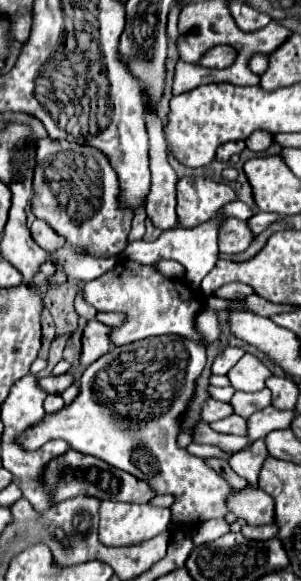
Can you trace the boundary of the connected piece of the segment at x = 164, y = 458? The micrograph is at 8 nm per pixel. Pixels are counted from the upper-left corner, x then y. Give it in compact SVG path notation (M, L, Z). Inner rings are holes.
M160 335L124 347L114 347L82 373L80 393L76 395L76 399L56 413L46 413L42 421L38 421L32 429L24 431L18 445L26 451L36 451L52 439L64 439L68 445L72 445L74 451L94 455L118 469L132 473L134 477L148 481L158 495L174 495L176 501L170 507L174 519L170 529L182 525L196 527L200 521L226 517L226 501L230 495L238 493L238 489L228 485L228 481L222 475L218 475L210 465L206 465L202 457L190 455L184 447L178 447L176 443L182 427L182 417L188 409L190 399L194 397L196 379L202 375L204 365L206 349L202 345L196 345L194 341L176 335Z

